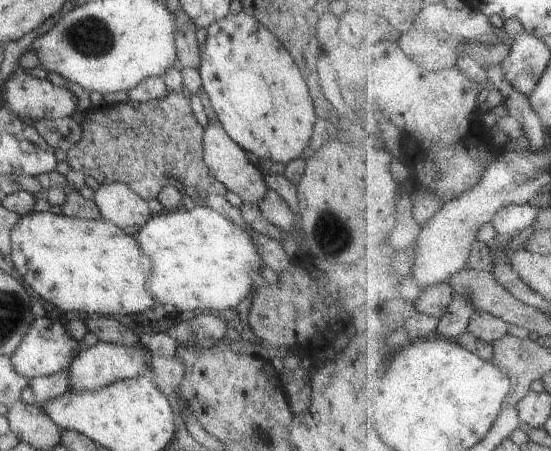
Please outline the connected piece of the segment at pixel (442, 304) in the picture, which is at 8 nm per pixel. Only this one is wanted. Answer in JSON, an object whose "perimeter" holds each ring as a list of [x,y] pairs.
{"perimeter":[[[450,282],[437,283],[424,288],[416,300],[415,310],[440,319],[454,302],[455,289]]]}

